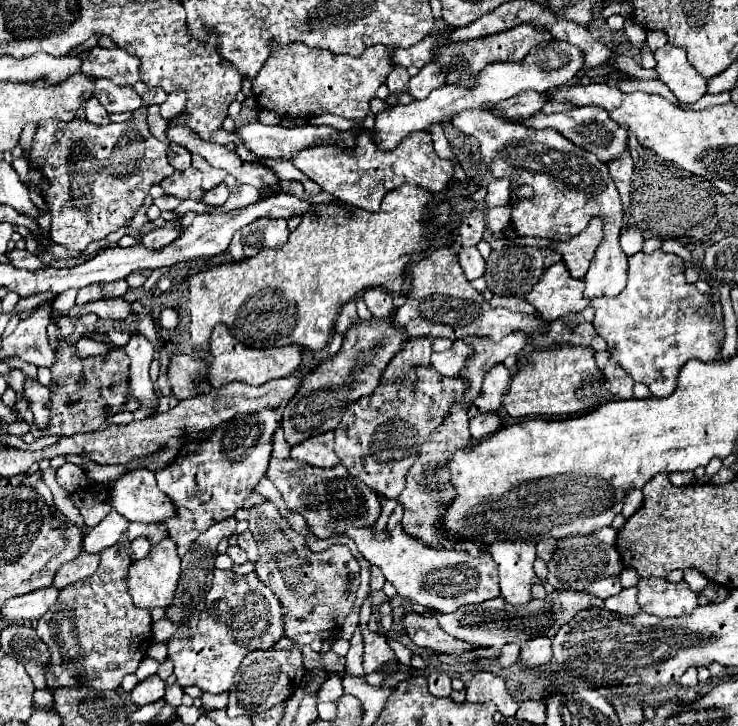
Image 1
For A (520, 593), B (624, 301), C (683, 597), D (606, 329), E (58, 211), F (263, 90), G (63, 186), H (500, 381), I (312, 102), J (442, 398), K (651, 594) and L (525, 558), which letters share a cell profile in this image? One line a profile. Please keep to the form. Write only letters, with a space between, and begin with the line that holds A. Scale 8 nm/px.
A L
B D
C K
E G
F I
H
J

